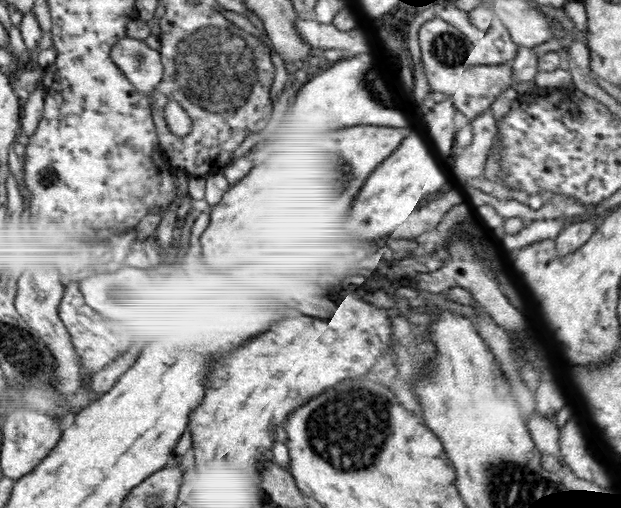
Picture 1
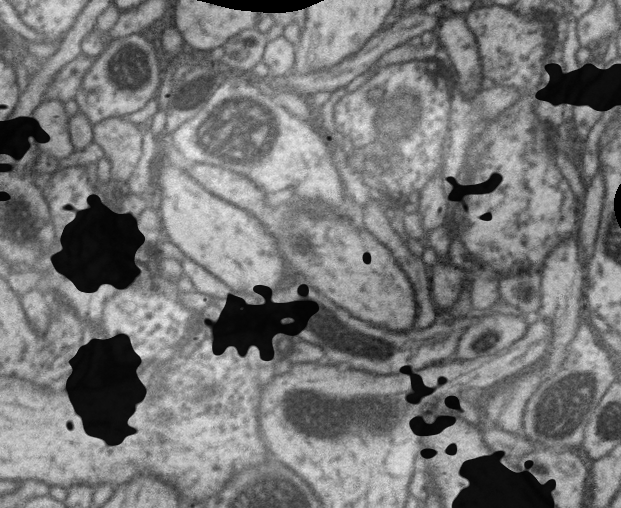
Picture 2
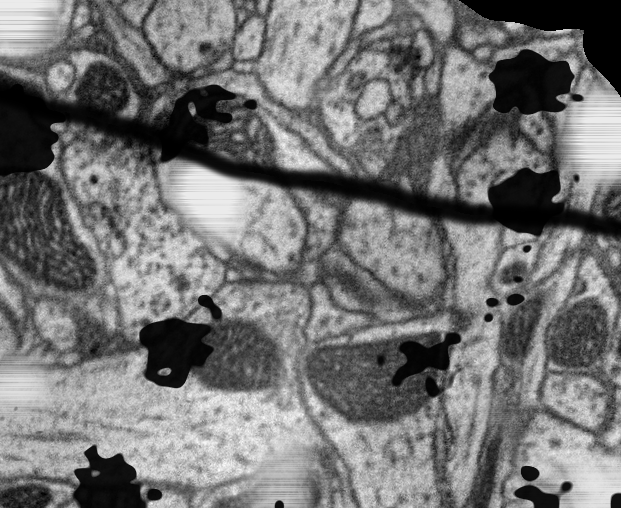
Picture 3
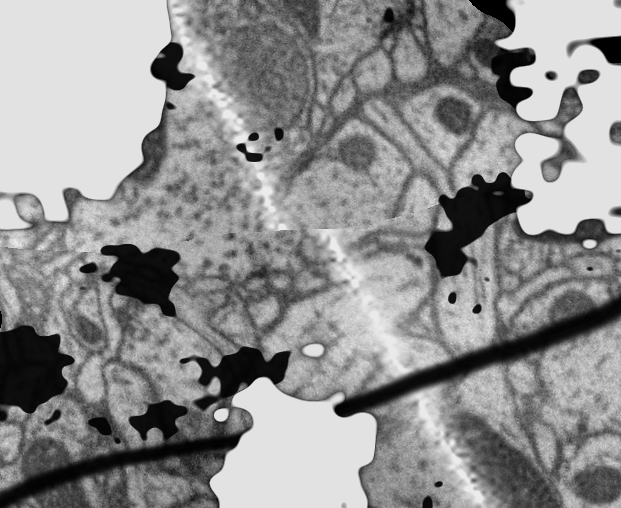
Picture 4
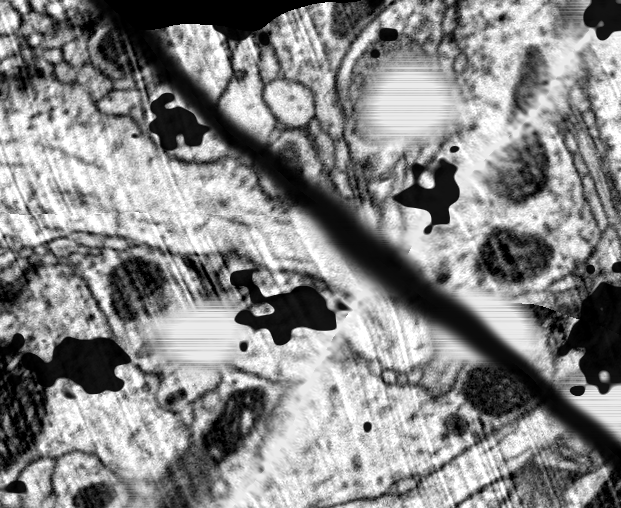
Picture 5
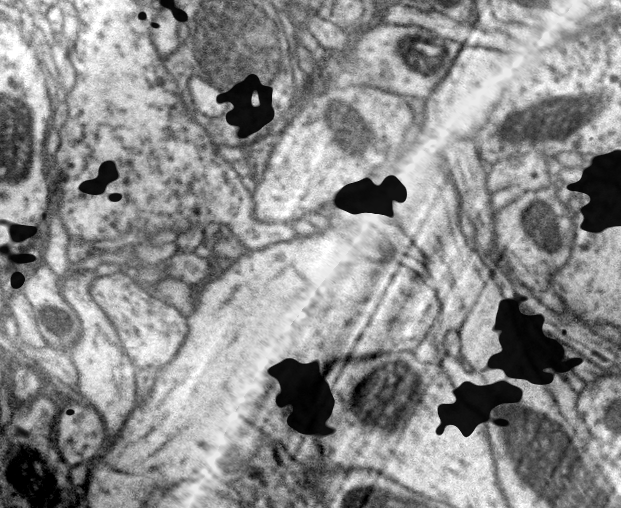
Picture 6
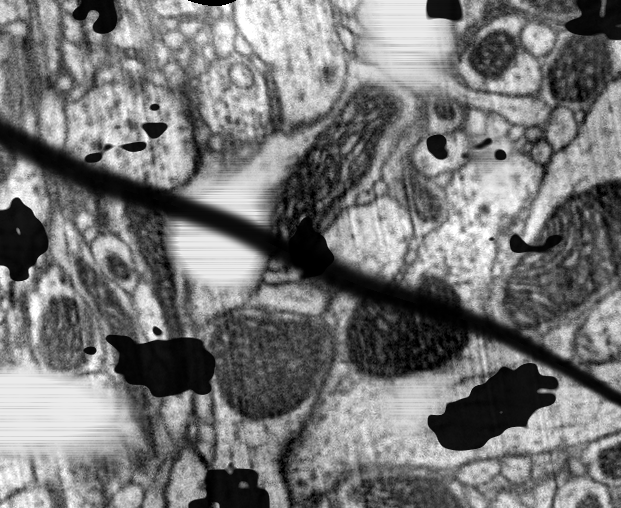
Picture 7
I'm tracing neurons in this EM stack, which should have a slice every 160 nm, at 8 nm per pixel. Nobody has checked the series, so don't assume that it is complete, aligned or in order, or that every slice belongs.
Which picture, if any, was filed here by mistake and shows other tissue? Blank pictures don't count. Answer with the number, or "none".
none

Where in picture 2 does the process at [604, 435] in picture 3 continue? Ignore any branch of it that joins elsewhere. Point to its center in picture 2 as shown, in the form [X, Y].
[605, 477]

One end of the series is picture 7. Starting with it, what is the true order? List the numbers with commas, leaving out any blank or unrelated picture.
7, 3, 2, 1, 6, 4, 5

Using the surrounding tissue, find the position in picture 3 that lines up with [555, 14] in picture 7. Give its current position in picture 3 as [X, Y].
[45, 59]

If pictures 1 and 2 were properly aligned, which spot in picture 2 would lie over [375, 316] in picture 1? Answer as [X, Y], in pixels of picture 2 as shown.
[244, 386]

